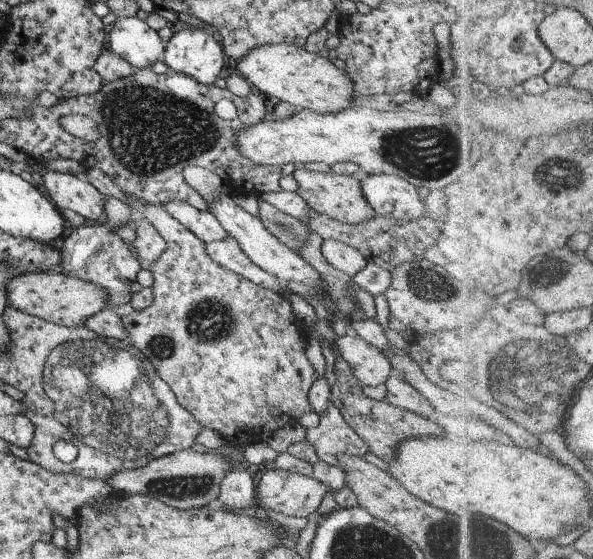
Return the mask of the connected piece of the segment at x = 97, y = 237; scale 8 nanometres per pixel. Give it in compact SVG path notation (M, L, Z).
M105 198L103 212L106 214L106 221L102 224L92 224L91 226L80 225L73 231L66 232L57 243L60 255L60 272L67 276L96 283L107 292L106 306L114 306L129 302L131 297L128 284L135 280L136 274L140 270L132 248L125 241L123 242L116 234L112 233L112 228L122 225L130 225L134 218L132 208L126 203L114 198Z

